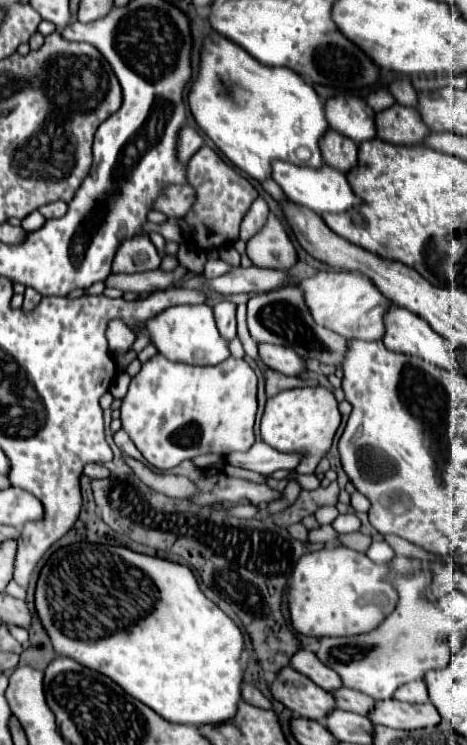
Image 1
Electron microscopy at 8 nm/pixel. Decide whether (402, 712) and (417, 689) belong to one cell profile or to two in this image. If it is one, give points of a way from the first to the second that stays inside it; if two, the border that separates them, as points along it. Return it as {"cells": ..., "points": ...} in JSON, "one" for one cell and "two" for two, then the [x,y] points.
{"cells":"two","points":[[393,698],[396,698],[398,701],[401,702],[411,704],[424,704],[429,702]]}

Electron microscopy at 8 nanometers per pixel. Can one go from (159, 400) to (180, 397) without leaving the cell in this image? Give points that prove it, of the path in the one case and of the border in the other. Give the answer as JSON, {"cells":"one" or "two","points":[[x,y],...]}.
{"cells":"one","points":[[170,394]]}

